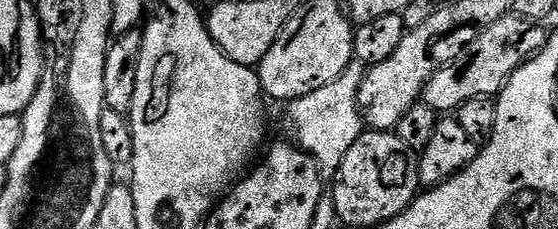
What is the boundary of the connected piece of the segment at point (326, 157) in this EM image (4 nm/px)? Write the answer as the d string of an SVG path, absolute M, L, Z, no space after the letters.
M354 60L335 82L330 82L319 90L289 103L290 124L296 136L295 141L301 150L313 156L325 173L332 174L339 168L345 154L348 154L353 143L366 130L366 123L358 104L359 88L366 70L367 65Z

